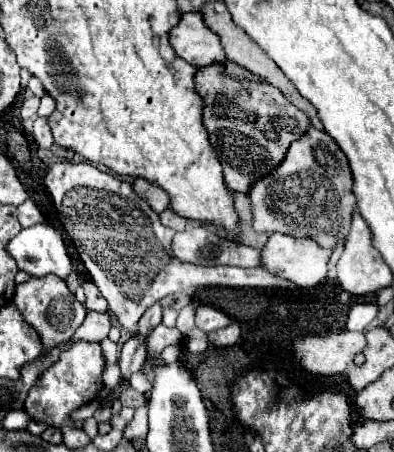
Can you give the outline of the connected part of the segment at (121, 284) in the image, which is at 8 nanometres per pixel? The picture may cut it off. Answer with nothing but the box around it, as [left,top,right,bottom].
[45,161,297,335]

